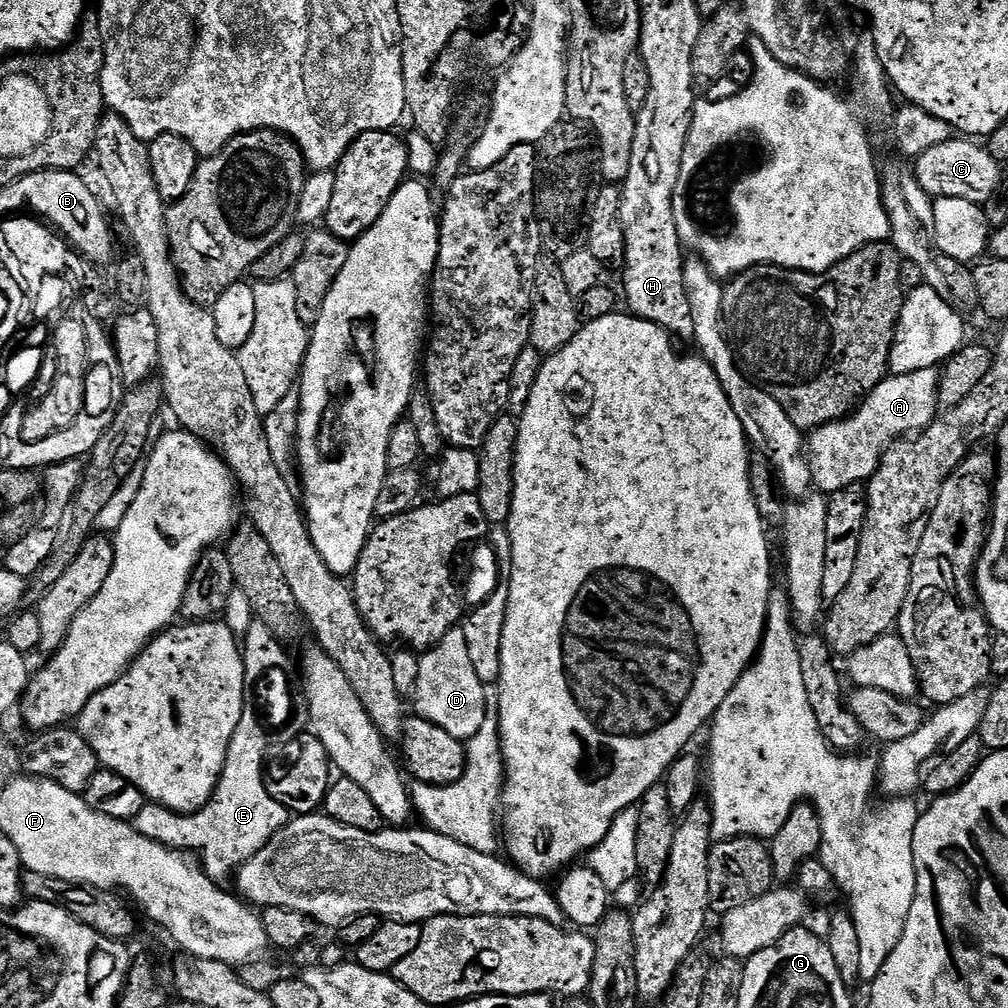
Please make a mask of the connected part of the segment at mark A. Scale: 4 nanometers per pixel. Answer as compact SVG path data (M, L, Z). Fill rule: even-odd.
M936 368L918 370L905 376L892 374L869 392L847 418L815 429L811 434L816 437L815 450L820 467L819 474L814 477L815 483L826 481L823 491L831 494L871 480L881 465L881 461L876 460L876 443L884 444L907 432L920 434L933 427L938 420L936 407L942 404L941 391L942 376Z

